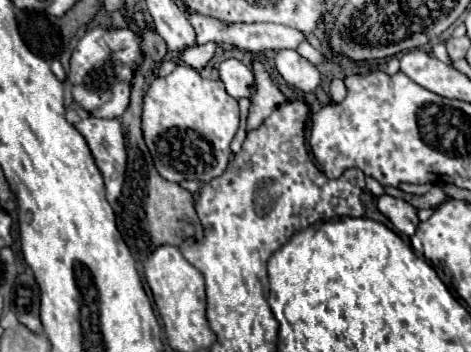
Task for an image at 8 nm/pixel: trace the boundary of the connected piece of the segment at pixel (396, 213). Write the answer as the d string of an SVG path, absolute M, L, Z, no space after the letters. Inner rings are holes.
M382 194L378 198L378 210L394 224L394 228L400 232L400 234L406 234L406 236L412 236L414 230L418 228L420 220L418 220L418 210L404 202L404 200L398 200L394 196L388 196L388 194Z

